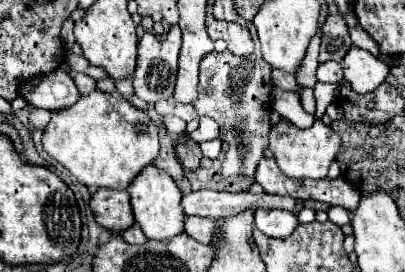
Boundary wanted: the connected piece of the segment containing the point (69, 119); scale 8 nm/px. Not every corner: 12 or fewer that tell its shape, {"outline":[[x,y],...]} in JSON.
{"outline":[[95,90],[51,114],[43,150],[85,186],[125,190],[157,126]]}

